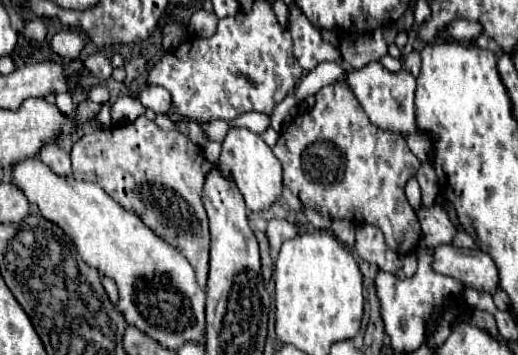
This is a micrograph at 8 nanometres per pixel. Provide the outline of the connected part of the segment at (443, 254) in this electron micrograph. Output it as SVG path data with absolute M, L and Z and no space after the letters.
M438 245L430 249L432 269L462 281L466 287L492 293L498 287L498 271L488 253L480 249L462 249L454 245Z

